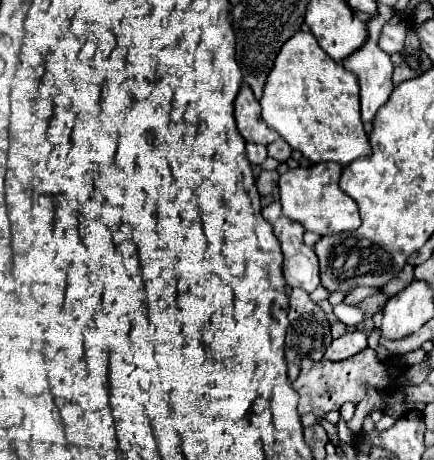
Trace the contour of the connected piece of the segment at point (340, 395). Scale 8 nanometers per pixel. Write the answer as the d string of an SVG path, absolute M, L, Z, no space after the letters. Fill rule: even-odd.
M364 349L364 353L356 353L356 357L350 357L348 361L302 359L300 375L292 381L292 387L300 395L298 413L314 413L316 417L324 417L328 411L338 411L346 401L356 405L364 397L364 385L372 385L378 391L392 391L396 389L398 375L400 371L390 363L378 361L372 349Z

